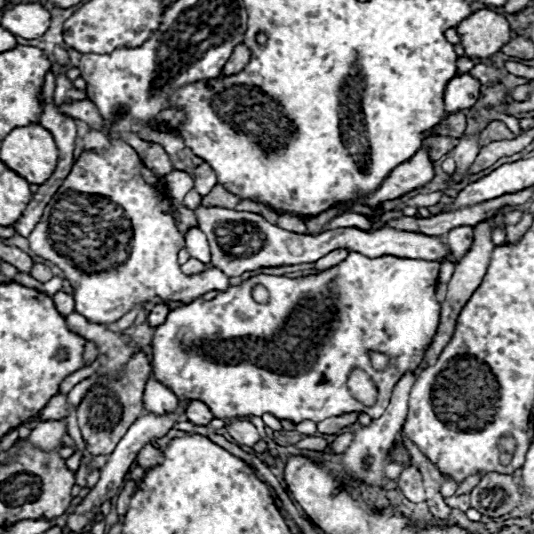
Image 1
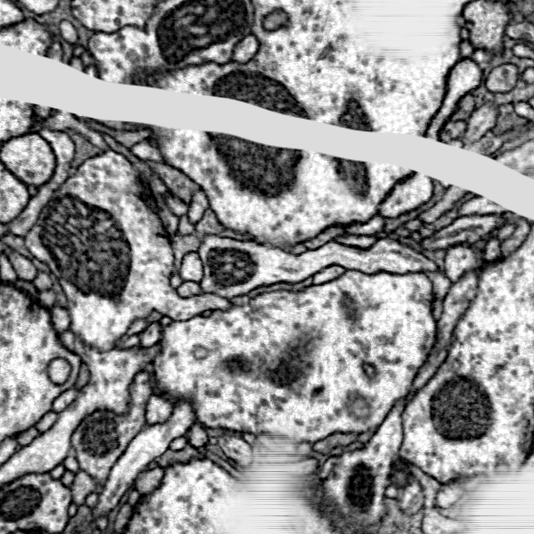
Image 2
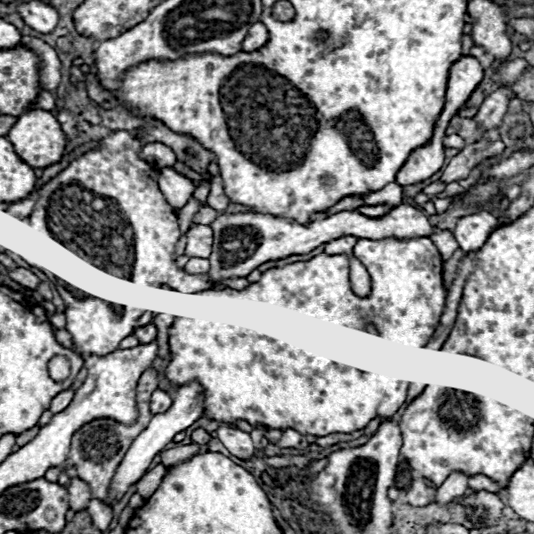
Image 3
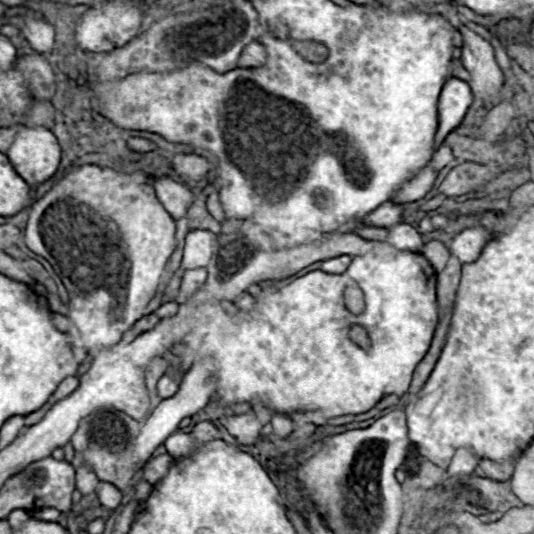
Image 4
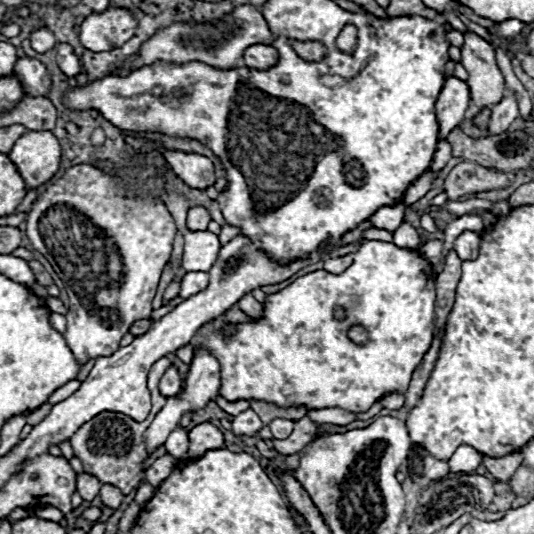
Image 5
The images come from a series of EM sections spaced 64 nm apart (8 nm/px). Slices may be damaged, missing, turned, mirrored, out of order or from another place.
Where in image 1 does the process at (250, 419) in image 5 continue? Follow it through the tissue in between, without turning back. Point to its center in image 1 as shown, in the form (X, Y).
(244, 432)

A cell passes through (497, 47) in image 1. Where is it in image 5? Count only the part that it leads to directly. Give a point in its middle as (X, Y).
(485, 82)

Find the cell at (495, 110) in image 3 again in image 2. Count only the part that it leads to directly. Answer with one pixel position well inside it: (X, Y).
(485, 120)

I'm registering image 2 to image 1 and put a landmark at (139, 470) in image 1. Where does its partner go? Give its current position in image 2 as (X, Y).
(134, 488)

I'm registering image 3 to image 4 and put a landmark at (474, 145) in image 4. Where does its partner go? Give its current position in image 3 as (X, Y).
(481, 125)

